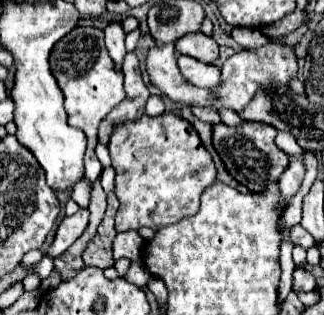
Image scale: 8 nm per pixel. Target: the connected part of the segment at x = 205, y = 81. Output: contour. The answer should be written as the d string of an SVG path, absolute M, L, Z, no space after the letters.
M178 56L178 66L184 78L200 88L218 88L222 84L220 80L220 68L212 64L204 64L200 60L194 60L190 56Z

